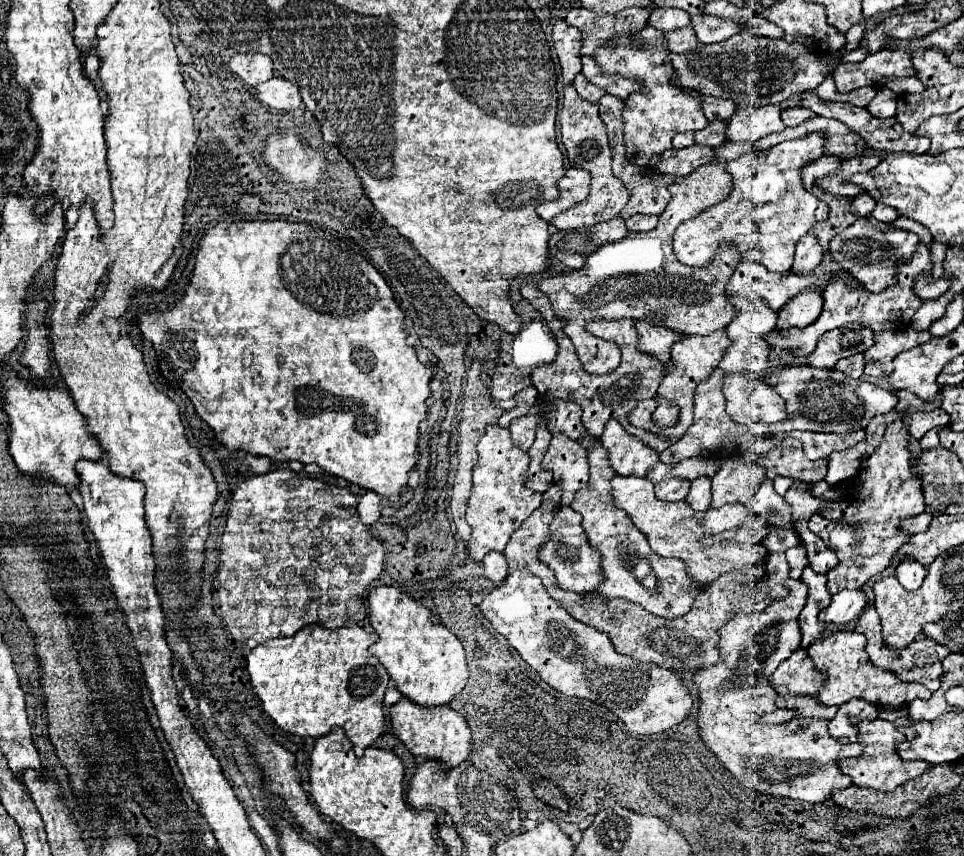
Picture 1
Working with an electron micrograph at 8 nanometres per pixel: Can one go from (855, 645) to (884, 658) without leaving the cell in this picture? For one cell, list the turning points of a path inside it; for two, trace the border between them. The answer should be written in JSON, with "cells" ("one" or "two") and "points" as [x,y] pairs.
{"cells":"two","points":[[853,628],[866,637],[866,651],[874,665]]}

